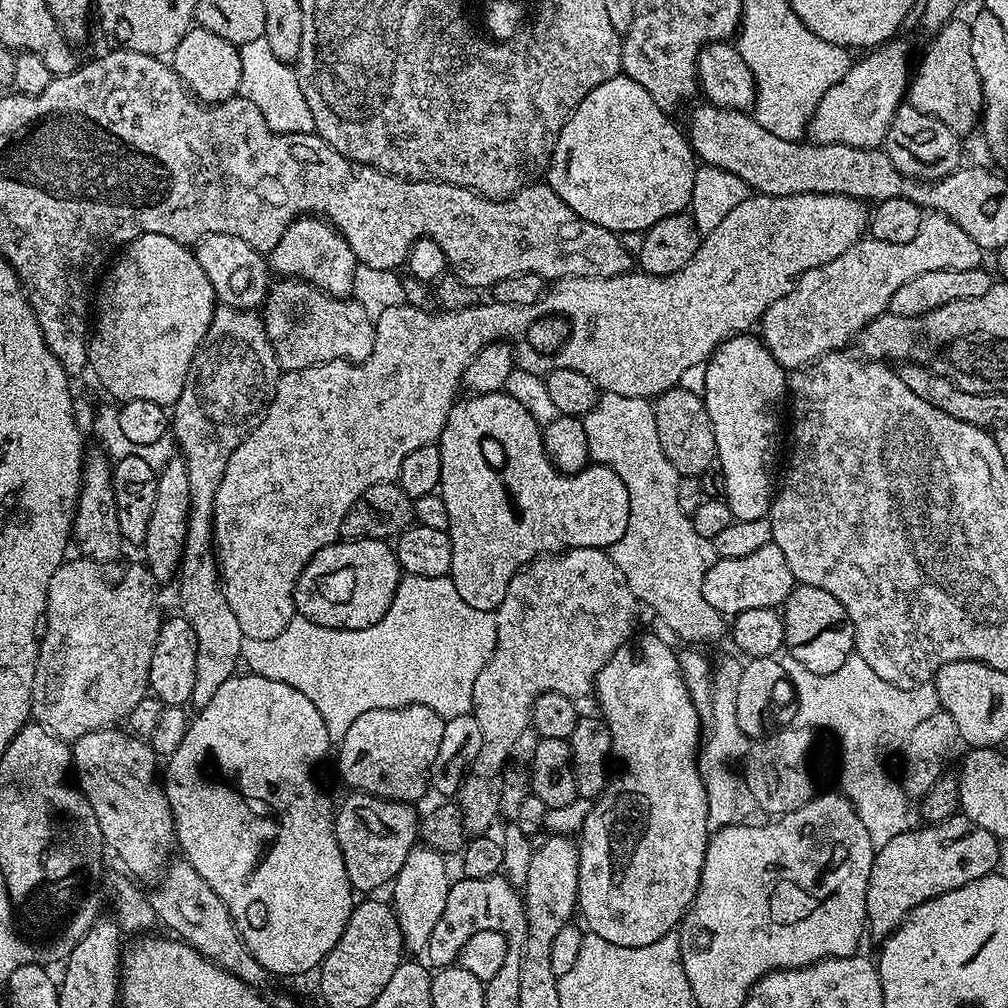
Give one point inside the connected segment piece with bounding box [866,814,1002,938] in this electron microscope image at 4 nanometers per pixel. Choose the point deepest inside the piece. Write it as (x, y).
(915, 866)

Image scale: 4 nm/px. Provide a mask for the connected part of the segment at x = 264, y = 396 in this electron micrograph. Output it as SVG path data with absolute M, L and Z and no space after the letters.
M220 306L212 316L210 326L190 362L182 394L176 399L170 412L170 432L173 437L176 435L176 444L180 447L177 449L186 462L186 474L190 478L188 529L178 580L180 576L179 611L190 622L190 626L194 626L194 638L198 642L198 658L194 661L194 690L190 701L191 707L194 706L193 709L196 710L204 708L206 702L210 702L210 698L218 694L218 686L222 686L222 682L237 675L236 664L241 659L240 651L244 641L242 626L238 626L238 618L234 618L234 610L230 610L230 602L226 600L216 558L216 541L212 535L212 515L218 482L222 482L222 474L226 472L226 462L232 451L260 425L262 418L268 413L281 375L282 369L276 361L272 344L264 333L263 319L252 310Z

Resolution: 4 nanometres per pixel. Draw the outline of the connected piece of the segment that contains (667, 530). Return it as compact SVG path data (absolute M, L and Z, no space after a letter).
M601 391L596 397L594 407L582 417L589 457L595 463L604 464L610 470L614 470L614 474L622 478L630 494L630 510L623 525L624 533L617 538L616 545L610 548L610 555L618 570L626 578L628 588L635 594L637 601L641 605L649 604L660 615L659 623L670 626L677 638L692 643L689 645L712 644L723 636L725 639L730 628L724 613L714 610L714 606L710 606L710 602L706 602L702 594L702 582L718 557L712 542L695 532L691 515L683 513L678 506L676 487L681 475L667 460L662 446L659 445L653 405L651 399L642 396Z

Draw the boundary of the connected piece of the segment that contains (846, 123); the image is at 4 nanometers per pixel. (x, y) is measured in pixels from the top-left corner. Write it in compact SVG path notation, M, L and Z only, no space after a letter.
M893 38L865 53L863 55L865 57L857 63L856 61L851 63L843 78L822 96L808 123L806 136L811 143L824 145L844 144L855 148L880 148L883 145L890 122L907 95L912 74L910 50L907 44L900 39Z

